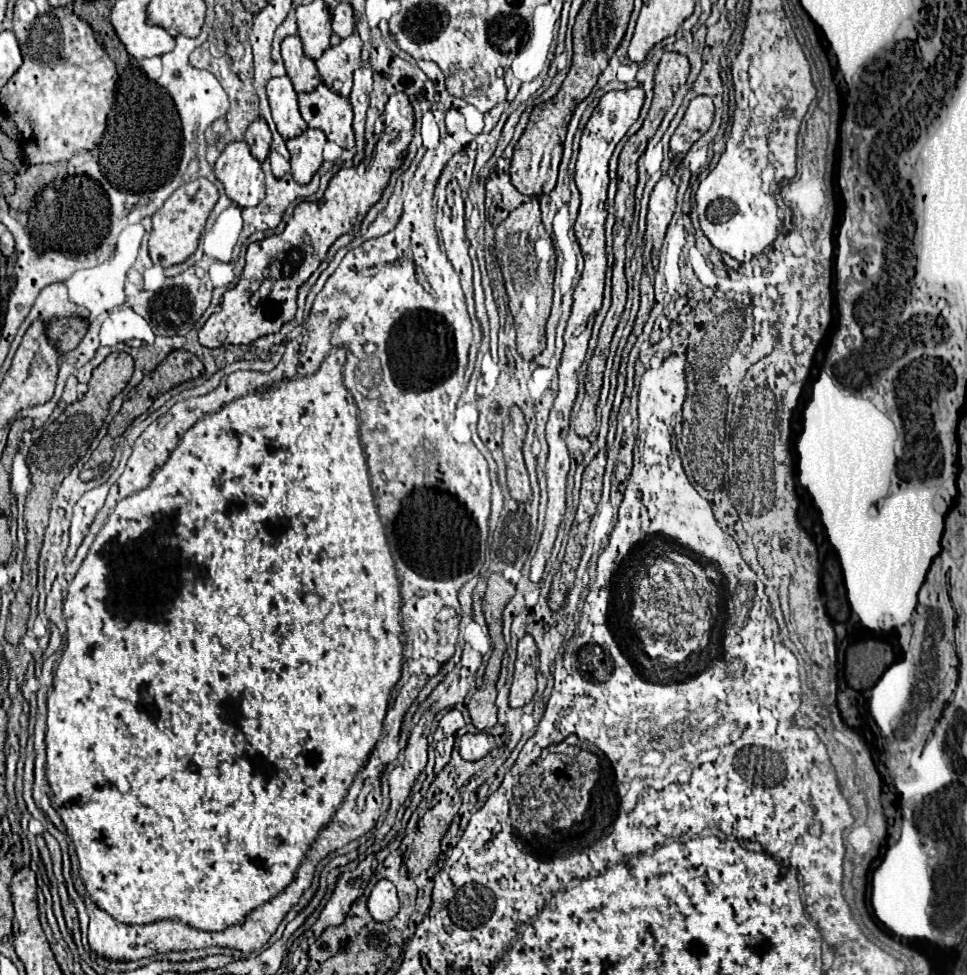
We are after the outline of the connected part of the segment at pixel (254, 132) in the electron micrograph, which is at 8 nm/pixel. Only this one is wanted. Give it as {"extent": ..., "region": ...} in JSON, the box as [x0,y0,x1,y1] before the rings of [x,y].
{"extent":[244,119,272,163],"region":[[[256,119],[248,127],[244,139],[246,139],[246,143],[248,143],[250,151],[252,151],[252,157],[256,161],[264,163],[266,157],[268,157],[268,151],[270,151],[270,141],[272,141],[272,133],[270,133],[266,121],[264,119]]]}

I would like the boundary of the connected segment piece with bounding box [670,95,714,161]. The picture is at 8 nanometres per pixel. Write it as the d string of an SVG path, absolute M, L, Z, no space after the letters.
M706 95L694 97L684 113L684 119L680 121L678 129L670 139L670 149L674 151L676 161L682 161L686 151L692 147L692 143L698 141L710 129L712 119L714 119L712 99Z

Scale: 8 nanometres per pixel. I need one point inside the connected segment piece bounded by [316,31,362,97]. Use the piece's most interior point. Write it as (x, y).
(336, 66)

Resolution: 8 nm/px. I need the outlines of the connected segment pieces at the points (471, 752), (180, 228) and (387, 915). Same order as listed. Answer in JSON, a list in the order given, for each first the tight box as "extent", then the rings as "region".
[{"extent":[460,733,494,761],"region":[[[466,733],[460,739],[460,755],[466,761],[478,761],[494,747],[494,737],[490,733]]]},{"extent":[148,177,218,267],"region":[[[204,177],[176,189],[174,195],[160,207],[160,211],[152,215],[152,230],[148,239],[148,251],[150,251],[152,263],[160,267],[172,267],[172,265],[184,263],[196,251],[198,239],[204,231],[206,219],[212,213],[216,201],[218,201],[218,191]]]},{"extent":[368,879,398,923],"region":[[[382,879],[374,885],[370,897],[368,897],[368,911],[378,923],[390,923],[398,913],[398,897],[396,887]]]}]

